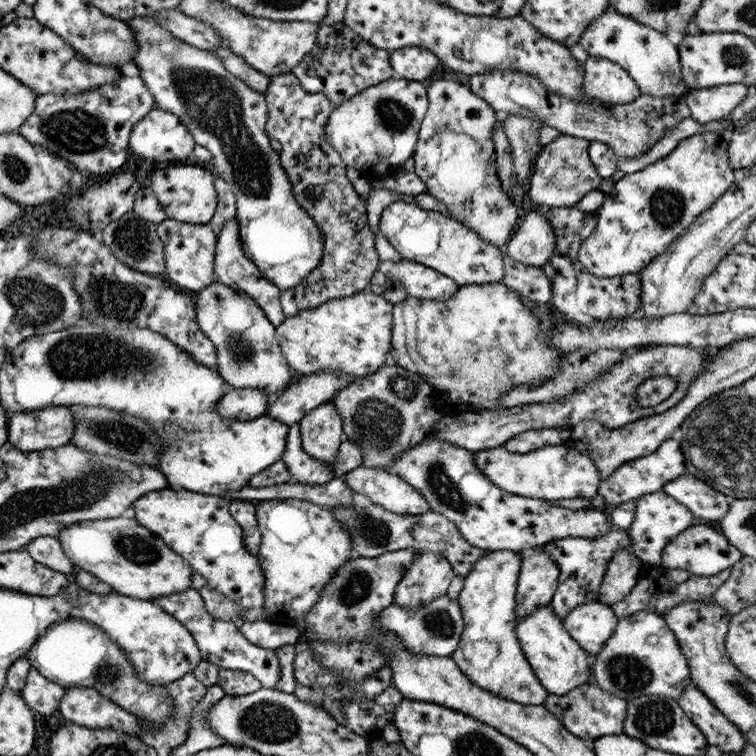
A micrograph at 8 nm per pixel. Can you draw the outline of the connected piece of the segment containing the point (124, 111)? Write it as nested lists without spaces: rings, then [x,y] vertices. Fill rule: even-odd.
[[[139,76],[121,77],[115,83],[87,91],[36,95],[35,108],[17,128],[31,145],[39,145],[65,159],[77,171],[88,173],[119,172],[127,160],[128,138],[132,126],[155,108],[149,89]]]

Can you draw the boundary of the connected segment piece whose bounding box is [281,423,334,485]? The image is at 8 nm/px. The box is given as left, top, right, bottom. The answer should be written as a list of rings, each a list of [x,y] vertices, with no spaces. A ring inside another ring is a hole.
[[[297,423],[287,428],[281,461],[287,465],[287,471],[291,475],[290,482],[322,485],[334,478],[334,472],[325,463],[319,463],[317,459],[313,459],[303,451]]]

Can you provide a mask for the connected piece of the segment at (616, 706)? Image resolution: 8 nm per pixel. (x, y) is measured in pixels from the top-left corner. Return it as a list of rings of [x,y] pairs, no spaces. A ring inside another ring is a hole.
[[[587,682],[576,686],[567,692],[567,695],[555,696],[548,694],[543,701],[545,708],[570,734],[579,739],[591,743],[597,738],[606,735],[619,735],[622,733],[623,719],[626,718],[626,701],[620,700],[617,696],[609,695],[595,685]]]

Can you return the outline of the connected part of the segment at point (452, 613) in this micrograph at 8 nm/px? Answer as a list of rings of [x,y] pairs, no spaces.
[[[441,595],[417,609],[407,609],[400,606],[387,606],[383,608],[377,618],[375,627],[379,631],[391,631],[397,635],[399,643],[407,647],[411,653],[421,653],[427,656],[450,657],[457,648],[457,642],[461,632],[463,632],[463,619],[461,619],[461,609],[457,599]]]

